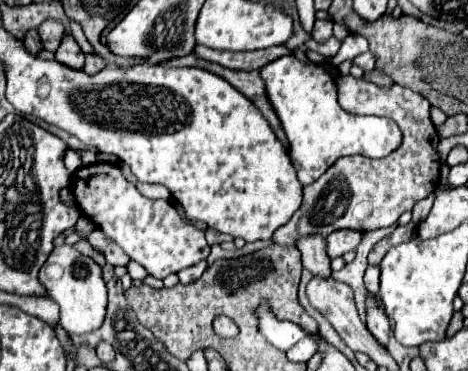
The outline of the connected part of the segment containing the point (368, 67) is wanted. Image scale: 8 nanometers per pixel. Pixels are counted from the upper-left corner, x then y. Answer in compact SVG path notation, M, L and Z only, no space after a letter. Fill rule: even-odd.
M368 50L358 55L353 60L353 64L363 69L364 73L369 73L375 68L376 59L373 54Z

